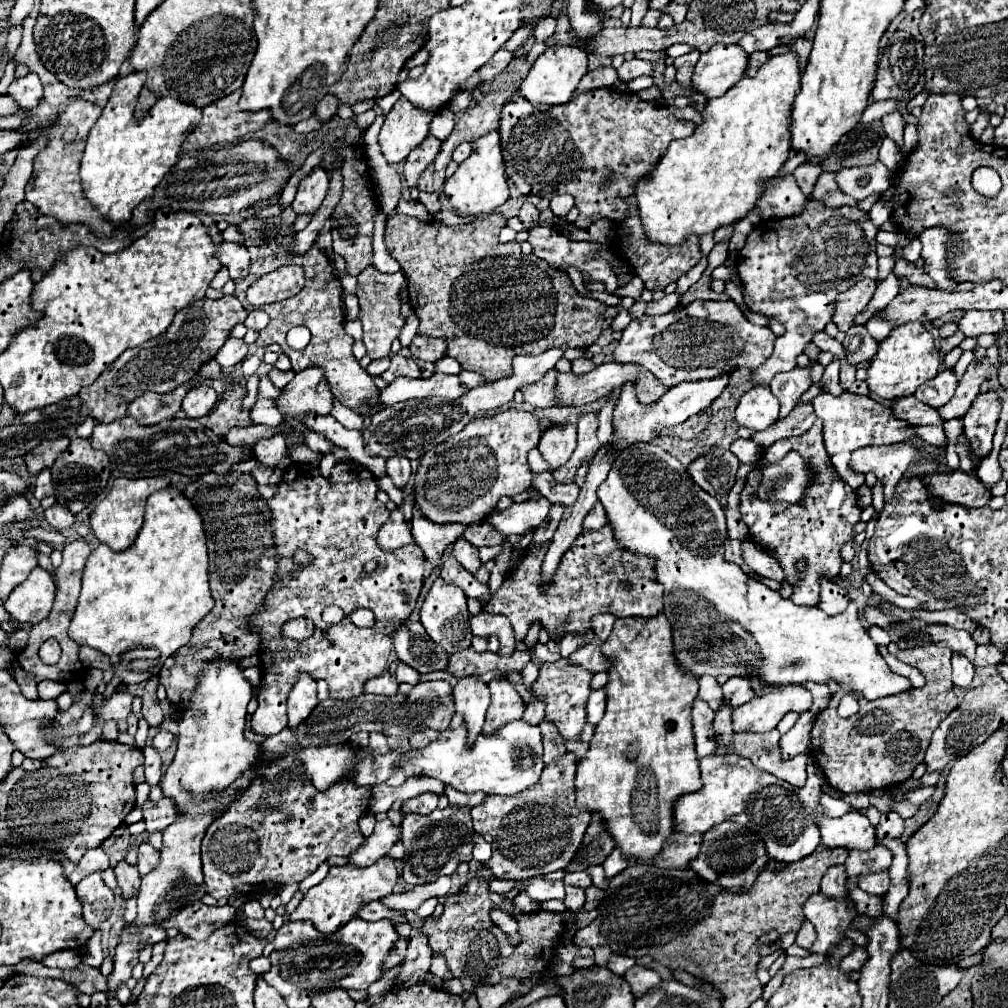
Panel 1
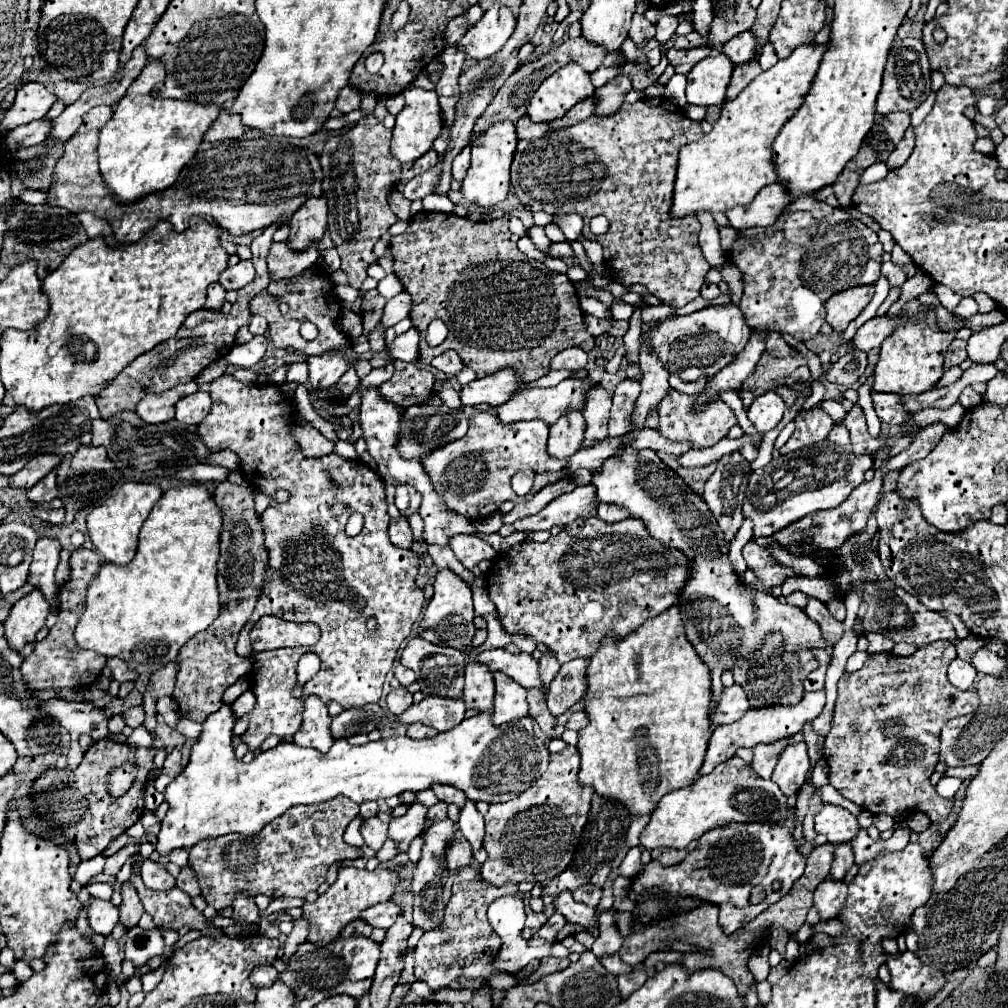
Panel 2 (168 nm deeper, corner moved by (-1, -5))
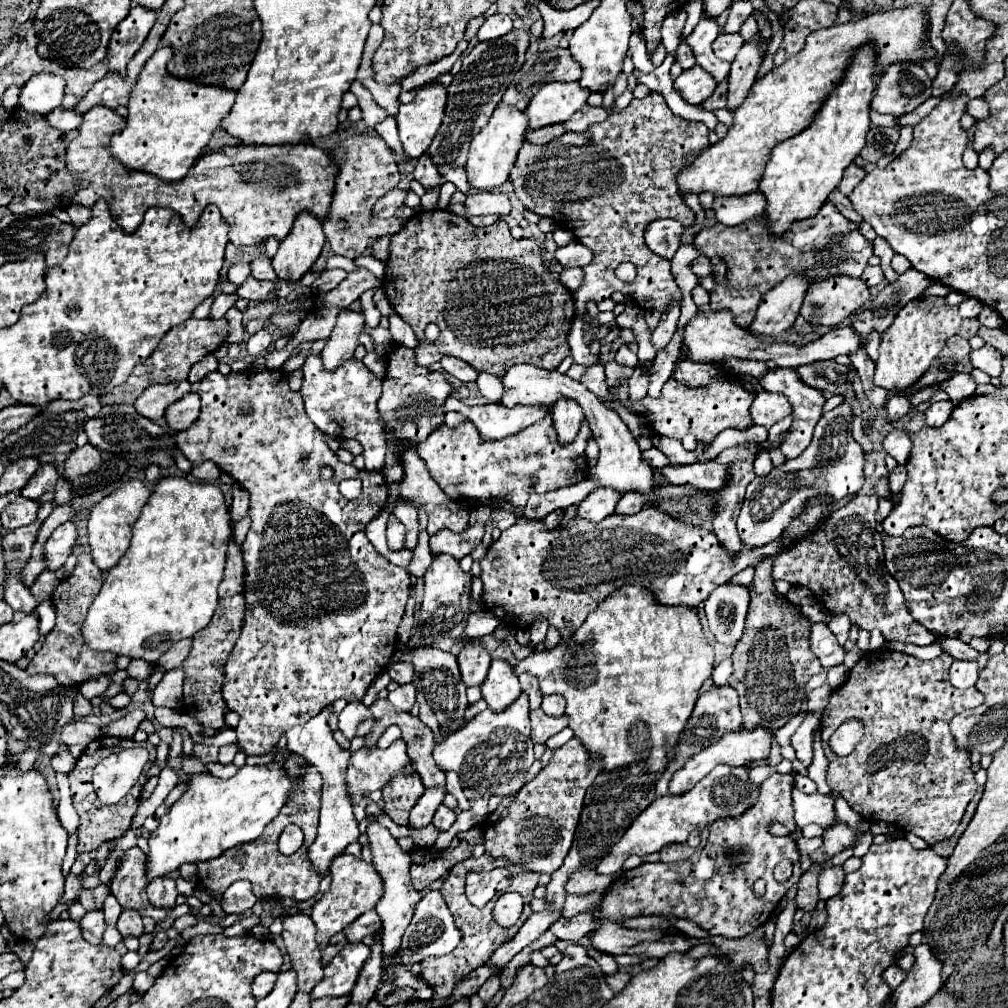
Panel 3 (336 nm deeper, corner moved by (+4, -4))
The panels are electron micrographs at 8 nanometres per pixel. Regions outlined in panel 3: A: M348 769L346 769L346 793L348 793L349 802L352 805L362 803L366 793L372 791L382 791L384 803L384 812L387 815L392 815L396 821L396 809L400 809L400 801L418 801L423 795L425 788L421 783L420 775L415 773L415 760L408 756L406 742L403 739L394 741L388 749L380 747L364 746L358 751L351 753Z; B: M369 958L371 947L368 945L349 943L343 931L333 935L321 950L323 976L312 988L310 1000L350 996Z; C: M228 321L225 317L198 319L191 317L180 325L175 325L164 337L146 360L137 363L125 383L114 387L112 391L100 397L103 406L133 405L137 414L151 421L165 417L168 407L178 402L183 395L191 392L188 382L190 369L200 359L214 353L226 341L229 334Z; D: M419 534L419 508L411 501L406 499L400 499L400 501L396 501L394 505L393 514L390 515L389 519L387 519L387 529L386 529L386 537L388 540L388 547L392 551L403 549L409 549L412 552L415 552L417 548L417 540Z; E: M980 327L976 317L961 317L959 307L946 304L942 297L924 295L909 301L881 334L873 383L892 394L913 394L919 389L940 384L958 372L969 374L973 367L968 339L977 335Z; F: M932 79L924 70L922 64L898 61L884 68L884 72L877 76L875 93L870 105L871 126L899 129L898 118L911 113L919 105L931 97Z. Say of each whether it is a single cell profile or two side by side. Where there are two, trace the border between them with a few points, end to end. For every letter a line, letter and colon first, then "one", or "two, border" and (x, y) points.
A: two, border (414, 772), (396, 774), (381, 790)
B: two, border (349, 943), (336, 954), (323, 964)
C: two, border (187, 380), (152, 383), (135, 399), (133, 404)
D: two, border (392, 514), (405, 527), (405, 546)
E: two, border (967, 340), (959, 334), (949, 337), (927, 371), (909, 389), (902, 392)
F: two, border (871, 110), (893, 114), (897, 118)

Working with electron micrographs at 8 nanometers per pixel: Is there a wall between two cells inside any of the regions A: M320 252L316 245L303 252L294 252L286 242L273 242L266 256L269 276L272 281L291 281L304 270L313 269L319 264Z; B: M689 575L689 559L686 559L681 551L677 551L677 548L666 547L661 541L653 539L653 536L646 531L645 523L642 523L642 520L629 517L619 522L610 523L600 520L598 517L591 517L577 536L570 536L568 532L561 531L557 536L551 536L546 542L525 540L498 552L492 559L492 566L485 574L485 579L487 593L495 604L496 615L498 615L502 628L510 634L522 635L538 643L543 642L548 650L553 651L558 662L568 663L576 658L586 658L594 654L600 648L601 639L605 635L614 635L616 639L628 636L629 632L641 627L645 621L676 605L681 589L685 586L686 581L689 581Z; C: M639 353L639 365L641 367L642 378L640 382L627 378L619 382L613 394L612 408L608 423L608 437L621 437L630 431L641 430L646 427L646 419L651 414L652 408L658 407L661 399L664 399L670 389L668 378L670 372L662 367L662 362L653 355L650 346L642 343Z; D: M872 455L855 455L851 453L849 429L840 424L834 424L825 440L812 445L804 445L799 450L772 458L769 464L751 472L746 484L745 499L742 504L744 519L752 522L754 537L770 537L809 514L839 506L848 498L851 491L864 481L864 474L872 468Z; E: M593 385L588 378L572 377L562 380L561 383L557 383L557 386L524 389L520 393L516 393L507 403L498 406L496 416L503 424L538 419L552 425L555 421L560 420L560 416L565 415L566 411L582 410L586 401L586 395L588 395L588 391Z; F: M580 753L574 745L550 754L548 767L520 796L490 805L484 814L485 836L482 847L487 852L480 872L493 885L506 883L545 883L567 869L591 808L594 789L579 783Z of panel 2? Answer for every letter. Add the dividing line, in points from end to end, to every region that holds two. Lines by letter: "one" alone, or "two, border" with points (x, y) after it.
A: one
B: one
C: two, border (640, 382), (641, 391), (633, 405), (630, 417), (632, 430)
D: one
E: one
F: one

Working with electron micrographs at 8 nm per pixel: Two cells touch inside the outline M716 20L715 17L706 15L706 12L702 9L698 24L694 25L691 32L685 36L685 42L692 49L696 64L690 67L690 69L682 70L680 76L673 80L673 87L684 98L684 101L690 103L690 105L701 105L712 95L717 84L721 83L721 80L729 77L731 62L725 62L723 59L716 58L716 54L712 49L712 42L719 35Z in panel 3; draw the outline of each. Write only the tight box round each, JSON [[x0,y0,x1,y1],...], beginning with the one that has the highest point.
[[685,9,731,84],[673,64,717,105]]

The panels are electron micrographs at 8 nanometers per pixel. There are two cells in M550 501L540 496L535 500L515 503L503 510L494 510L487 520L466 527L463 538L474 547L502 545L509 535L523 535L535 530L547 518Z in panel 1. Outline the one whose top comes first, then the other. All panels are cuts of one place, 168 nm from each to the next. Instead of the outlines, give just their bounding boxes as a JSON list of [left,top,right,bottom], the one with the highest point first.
[[487,496,550,540],[463,520,505,548]]

